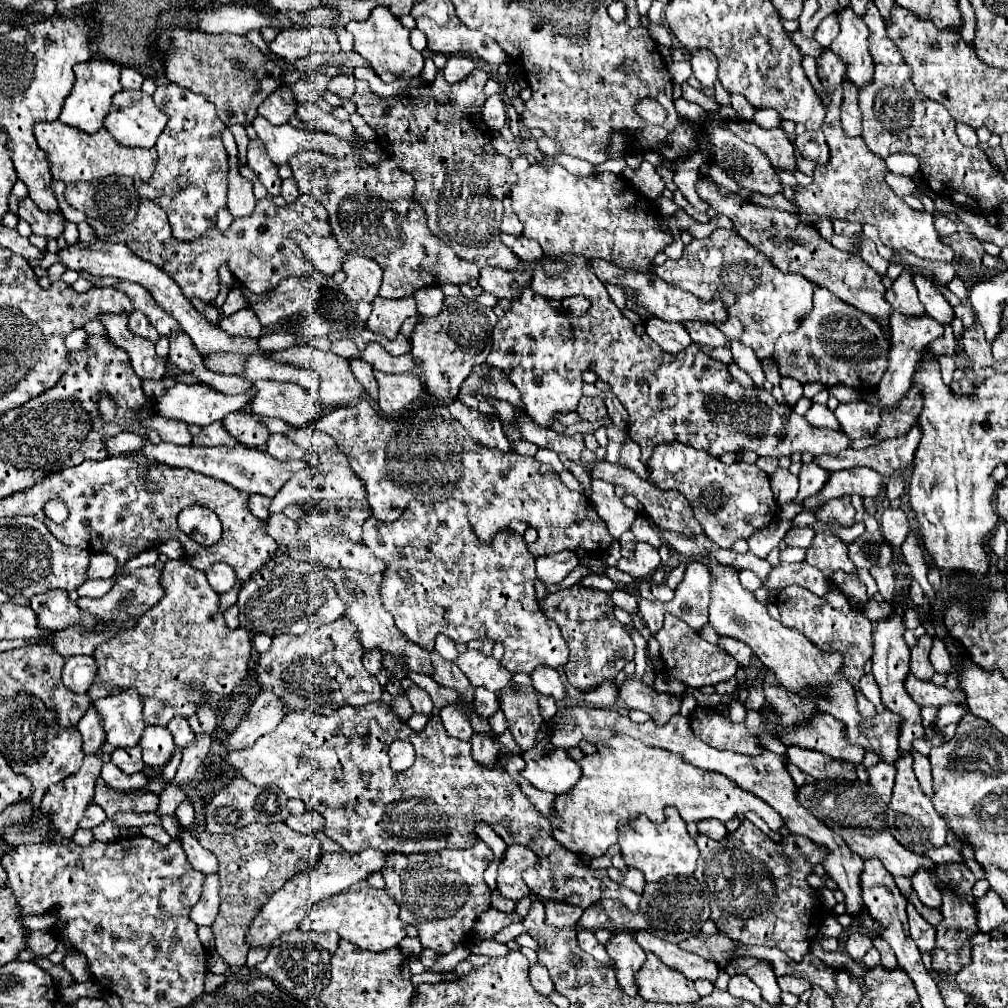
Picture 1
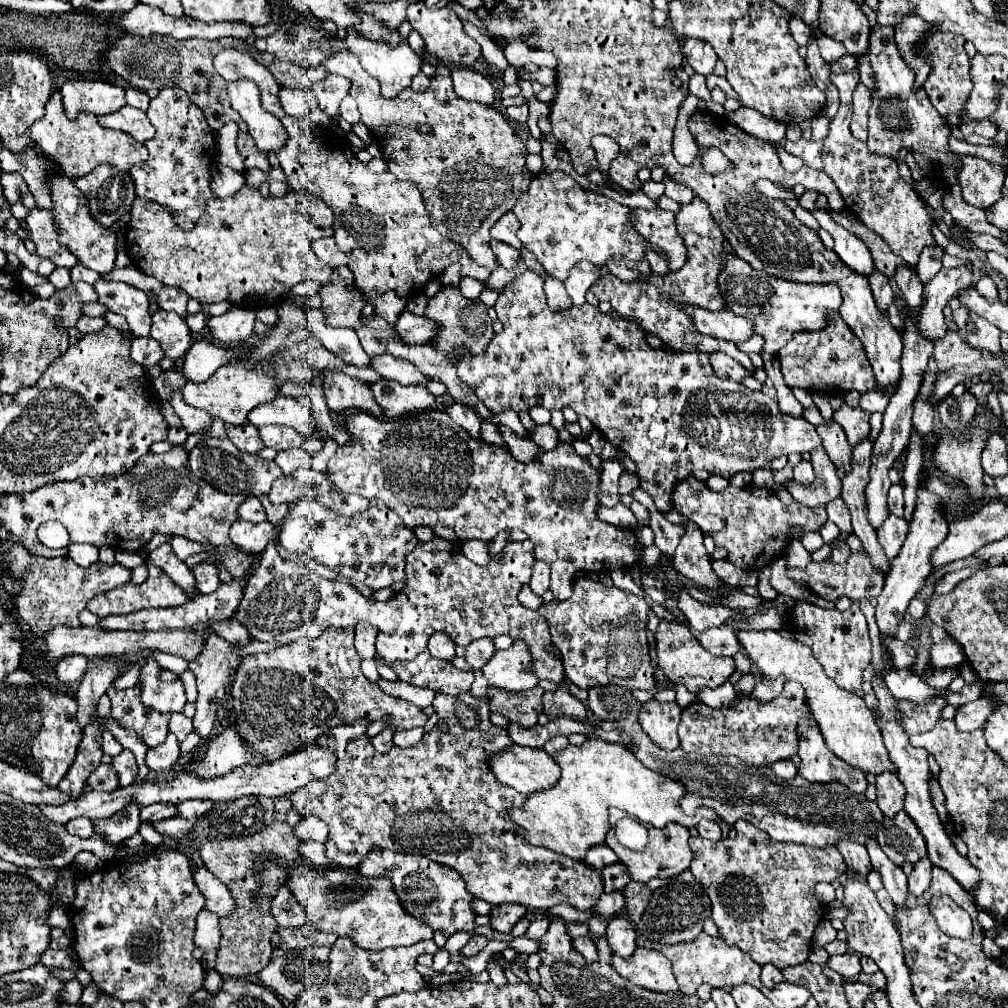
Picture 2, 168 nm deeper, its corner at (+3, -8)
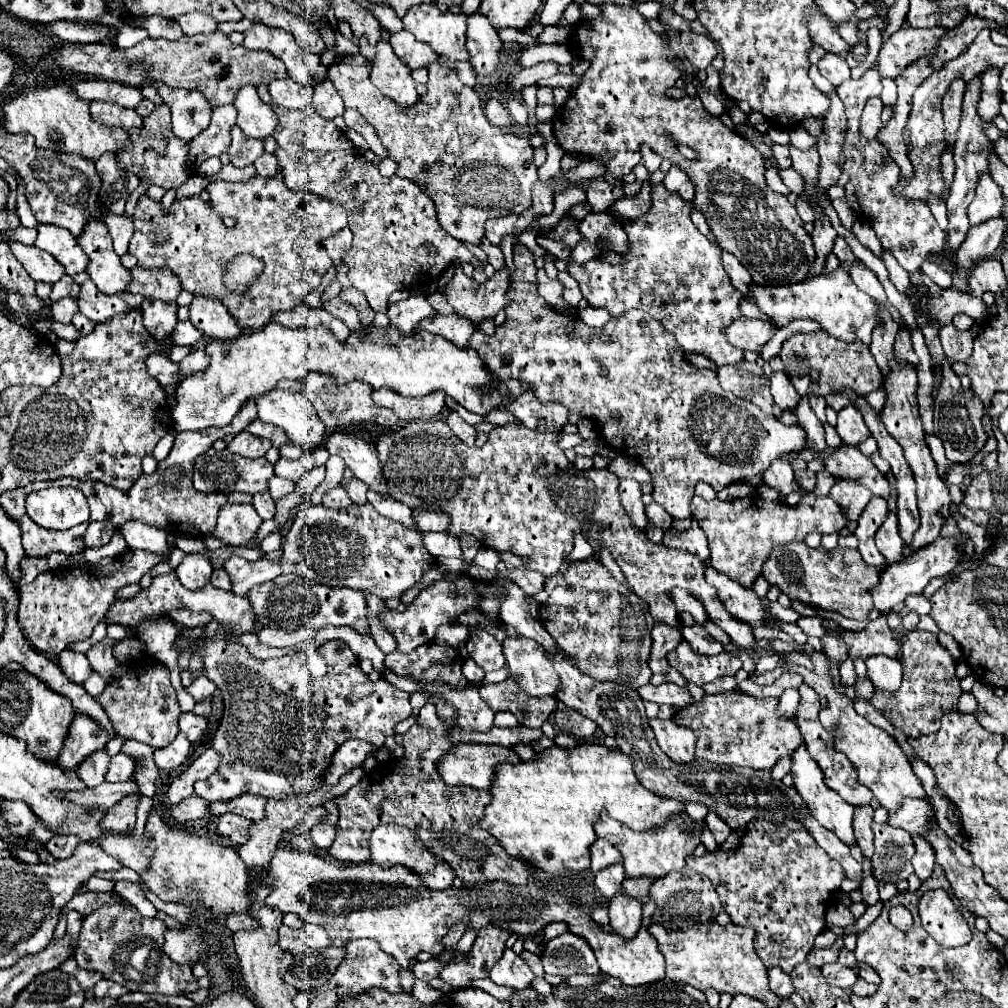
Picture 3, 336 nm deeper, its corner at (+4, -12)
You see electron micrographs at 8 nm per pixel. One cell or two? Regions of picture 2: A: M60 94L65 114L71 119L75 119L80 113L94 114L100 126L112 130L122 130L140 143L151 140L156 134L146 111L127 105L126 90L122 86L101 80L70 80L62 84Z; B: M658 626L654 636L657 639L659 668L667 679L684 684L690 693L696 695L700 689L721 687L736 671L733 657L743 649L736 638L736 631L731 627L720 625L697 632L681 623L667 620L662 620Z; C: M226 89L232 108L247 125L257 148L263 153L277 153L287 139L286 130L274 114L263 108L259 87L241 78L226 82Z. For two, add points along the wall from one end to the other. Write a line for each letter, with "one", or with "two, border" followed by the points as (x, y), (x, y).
A: two, border (126, 105), (111, 111), (96, 117)
B: two, border (692, 631), (694, 637), (710, 653), (732, 657)
C: one

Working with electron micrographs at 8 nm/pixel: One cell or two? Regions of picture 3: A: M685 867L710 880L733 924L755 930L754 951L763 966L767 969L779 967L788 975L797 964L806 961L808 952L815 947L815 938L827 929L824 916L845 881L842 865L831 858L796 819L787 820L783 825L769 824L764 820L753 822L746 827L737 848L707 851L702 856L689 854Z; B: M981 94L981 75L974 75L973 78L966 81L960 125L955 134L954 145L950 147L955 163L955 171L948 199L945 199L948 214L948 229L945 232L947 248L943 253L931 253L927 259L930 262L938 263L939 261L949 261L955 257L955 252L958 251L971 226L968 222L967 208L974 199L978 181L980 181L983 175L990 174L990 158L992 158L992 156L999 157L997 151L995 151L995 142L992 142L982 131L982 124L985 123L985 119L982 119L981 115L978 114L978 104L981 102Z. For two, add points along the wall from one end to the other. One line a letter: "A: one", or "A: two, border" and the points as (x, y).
A: one
B: one

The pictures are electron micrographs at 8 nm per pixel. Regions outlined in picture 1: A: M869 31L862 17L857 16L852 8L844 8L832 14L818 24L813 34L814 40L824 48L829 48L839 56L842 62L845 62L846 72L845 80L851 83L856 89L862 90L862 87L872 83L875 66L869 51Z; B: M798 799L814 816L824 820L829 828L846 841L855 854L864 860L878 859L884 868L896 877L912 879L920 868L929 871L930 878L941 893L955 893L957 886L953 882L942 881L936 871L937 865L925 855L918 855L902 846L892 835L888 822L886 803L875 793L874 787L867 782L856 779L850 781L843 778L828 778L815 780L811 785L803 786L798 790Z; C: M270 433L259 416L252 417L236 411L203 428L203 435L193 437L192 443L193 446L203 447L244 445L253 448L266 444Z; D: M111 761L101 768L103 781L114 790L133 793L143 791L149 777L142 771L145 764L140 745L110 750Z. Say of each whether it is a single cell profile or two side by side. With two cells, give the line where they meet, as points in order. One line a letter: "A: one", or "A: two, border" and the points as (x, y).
A: two, border (837, 12), (838, 32), (829, 43), (829, 47)
B: one
C: two, border (221, 421), (224, 429), (241, 444)
D: two, border (111, 760), (126, 773), (141, 771)

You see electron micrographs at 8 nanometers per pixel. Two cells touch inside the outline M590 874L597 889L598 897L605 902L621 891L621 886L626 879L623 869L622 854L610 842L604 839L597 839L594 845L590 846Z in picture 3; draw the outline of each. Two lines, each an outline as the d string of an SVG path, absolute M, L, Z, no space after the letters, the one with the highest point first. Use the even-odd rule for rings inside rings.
M597 839L594 845L590 846L590 859L589 871L592 875L605 870L607 866L623 864L622 854L604 839Z
M623 864L607 866L605 870L597 872L591 876L594 887L597 889L598 897L605 902L611 901L611 898L621 891L621 886L626 879Z

